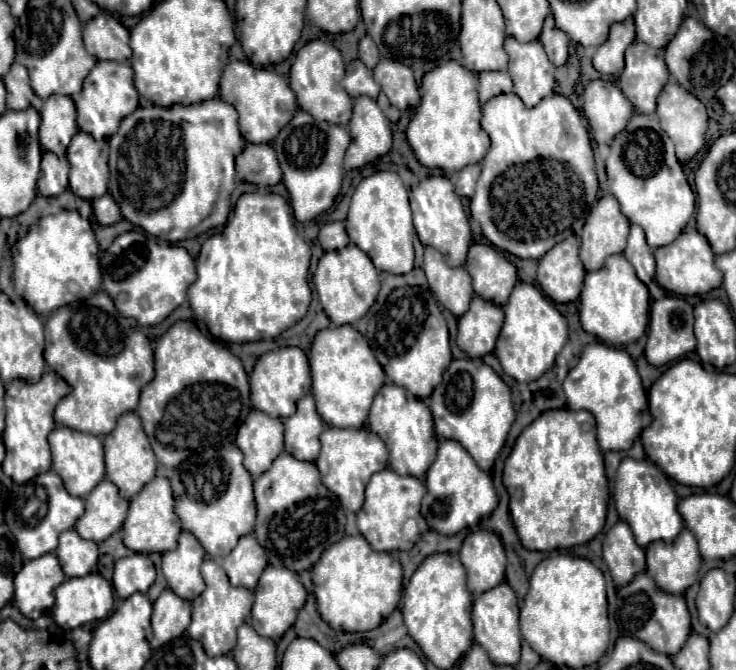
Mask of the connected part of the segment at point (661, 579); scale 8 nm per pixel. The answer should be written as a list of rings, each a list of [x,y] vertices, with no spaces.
[[[682,529],[672,543],[646,547],[646,573],[664,591],[684,593],[696,581],[700,563],[696,537],[688,529]]]

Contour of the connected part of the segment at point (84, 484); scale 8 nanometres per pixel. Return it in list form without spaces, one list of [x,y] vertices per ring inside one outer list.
[[[56,427],[48,435],[48,443],[52,449],[52,469],[60,475],[60,479],[64,479],[64,487],[68,487],[70,495],[86,497],[92,487],[104,479],[104,449],[100,437],[70,427]]]

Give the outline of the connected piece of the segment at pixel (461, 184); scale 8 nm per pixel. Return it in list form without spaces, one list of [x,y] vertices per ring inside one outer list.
[[[468,165],[462,171],[456,173],[456,193],[460,197],[472,197],[474,195],[474,187],[476,187],[476,179],[480,175],[480,165]]]

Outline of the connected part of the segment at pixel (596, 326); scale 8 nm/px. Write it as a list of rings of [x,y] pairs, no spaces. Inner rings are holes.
[[[612,255],[606,259],[606,265],[600,271],[586,273],[578,299],[580,323],[586,333],[596,335],[604,343],[620,347],[638,341],[648,327],[648,307],[648,289],[644,283],[640,283],[640,279],[636,279],[636,271],[632,271],[632,263],[628,263],[624,255]]]

